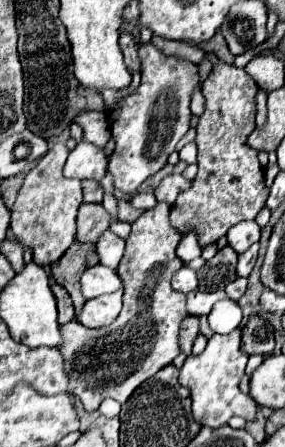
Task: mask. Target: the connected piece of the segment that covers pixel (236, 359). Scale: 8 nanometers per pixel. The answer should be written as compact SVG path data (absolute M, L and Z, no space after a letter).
M235 329L229 335L213 335L201 355L189 355L181 367L179 383L191 391L193 417L205 427L221 427L231 417L239 415L247 421L255 419L257 403L239 391L239 379L245 373L249 355L241 353L241 333Z

